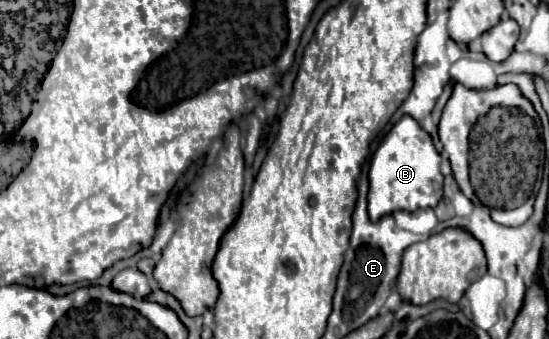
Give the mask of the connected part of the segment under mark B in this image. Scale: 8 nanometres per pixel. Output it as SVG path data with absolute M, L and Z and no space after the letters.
M403 116L381 140L371 158L369 168L368 214L372 222L395 210L411 210L437 206L443 196L443 174L439 170L441 156L431 136L411 116Z

